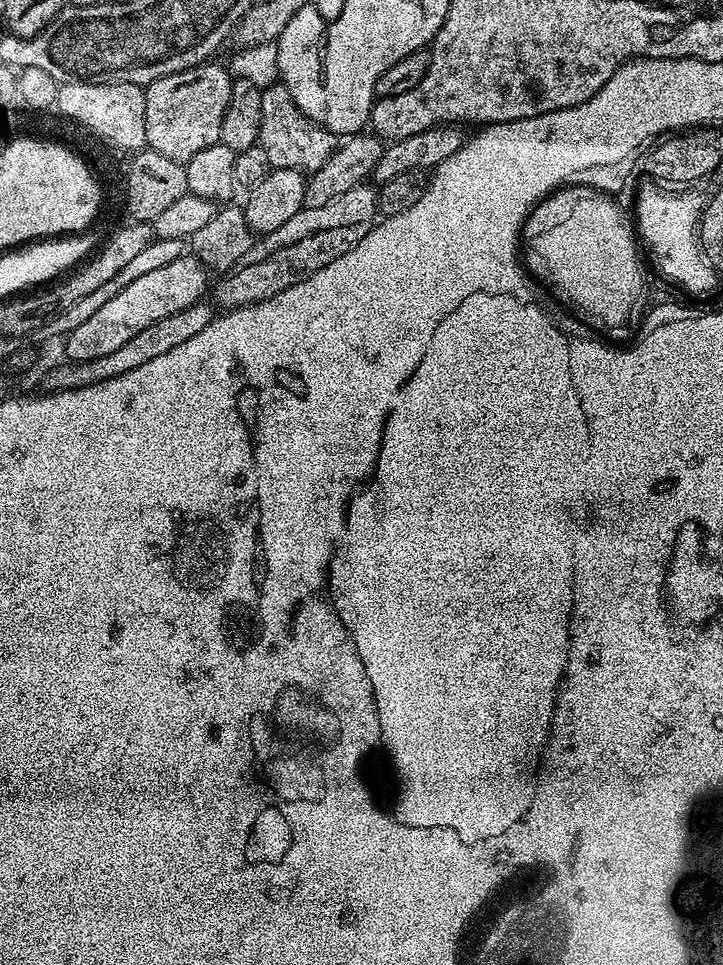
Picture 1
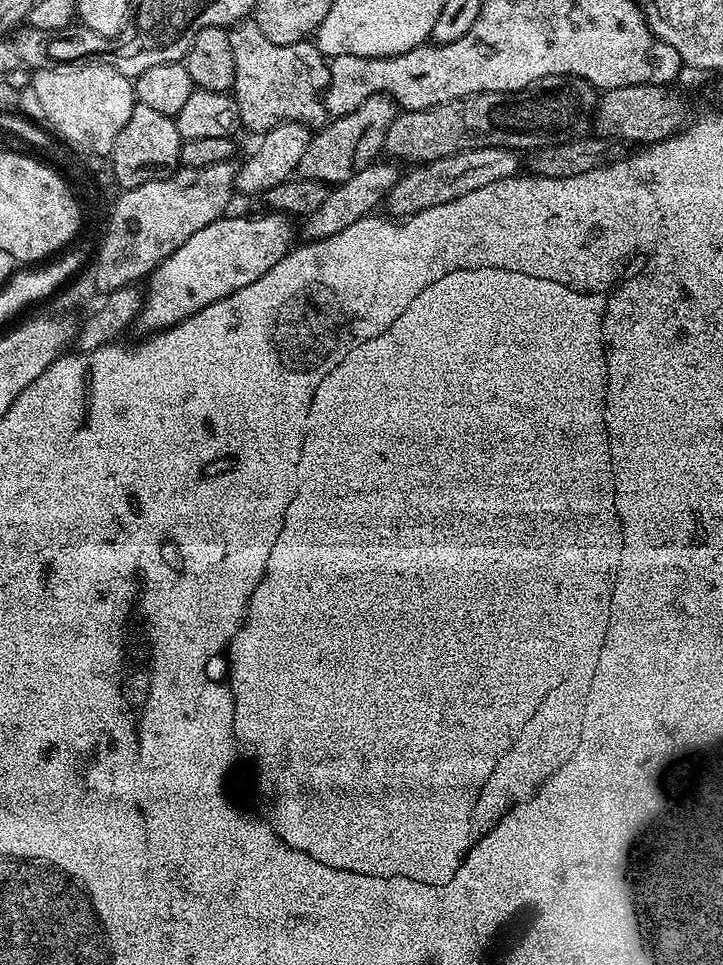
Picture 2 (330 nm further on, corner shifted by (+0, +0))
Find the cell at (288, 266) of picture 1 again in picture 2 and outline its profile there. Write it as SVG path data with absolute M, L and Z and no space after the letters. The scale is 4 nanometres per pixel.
M498 146L462 150L429 164L409 167L409 172L405 171L400 181L388 191L387 215L392 218L407 218L430 206L454 202L454 198L462 198L462 194L470 194L470 190L479 190L481 186L490 186L490 182L502 182L502 178L517 175L521 168L522 156L519 151Z

